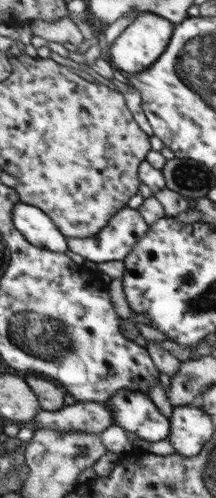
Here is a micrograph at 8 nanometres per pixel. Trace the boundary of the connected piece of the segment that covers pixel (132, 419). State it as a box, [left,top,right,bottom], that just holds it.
[105,390,168,442]

